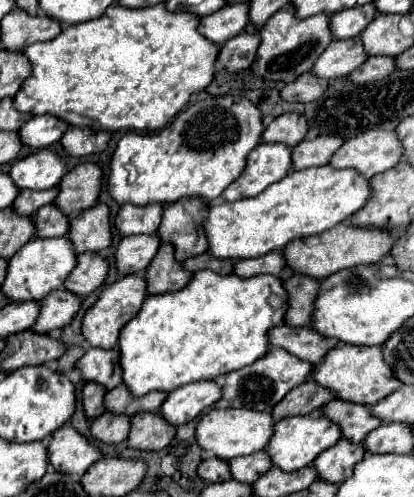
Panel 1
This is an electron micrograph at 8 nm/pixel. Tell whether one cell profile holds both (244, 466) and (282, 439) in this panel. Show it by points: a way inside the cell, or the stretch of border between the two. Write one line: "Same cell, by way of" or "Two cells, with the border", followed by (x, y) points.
Two cells, with the border (265, 450), (265, 452), (268, 452), (270, 454), (273, 466)

